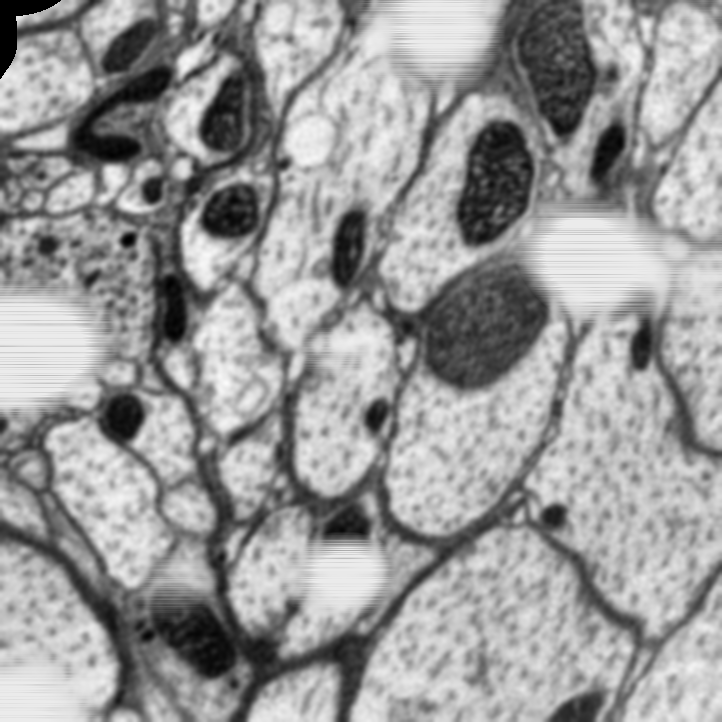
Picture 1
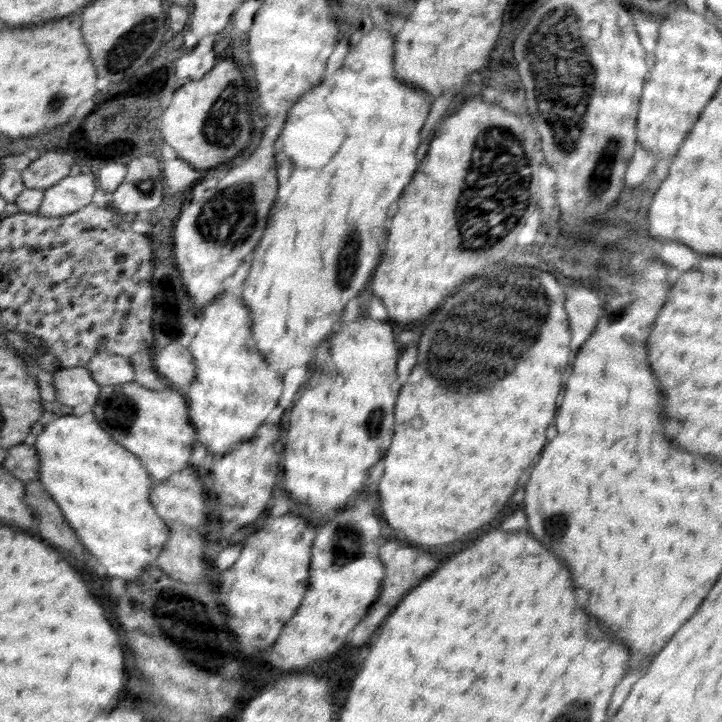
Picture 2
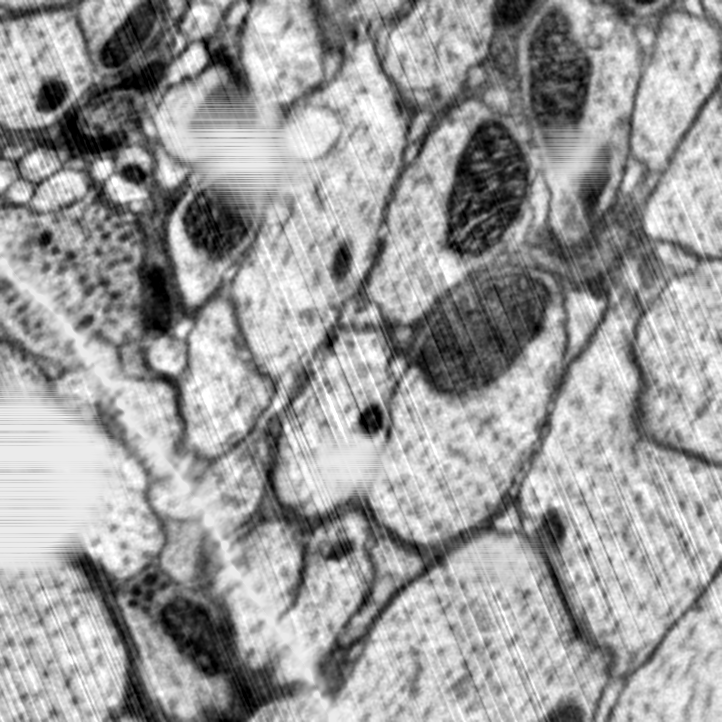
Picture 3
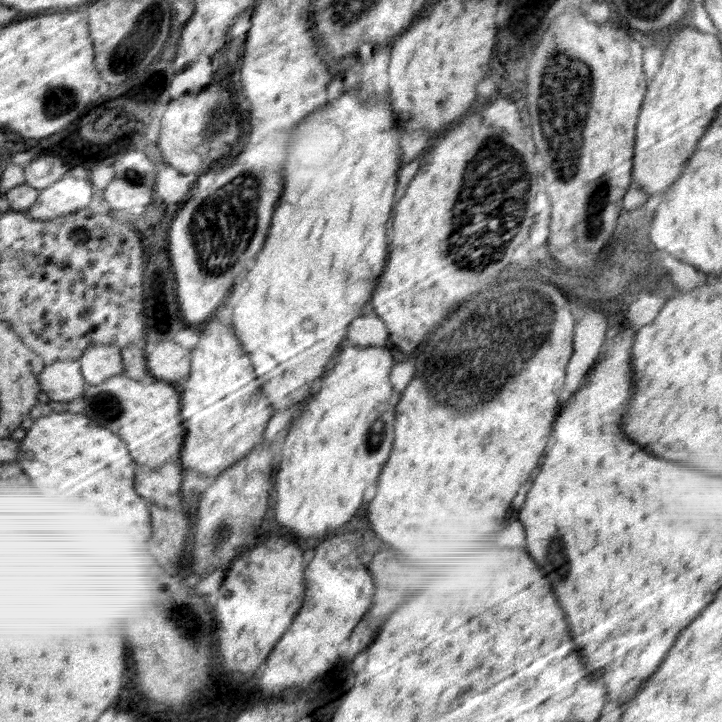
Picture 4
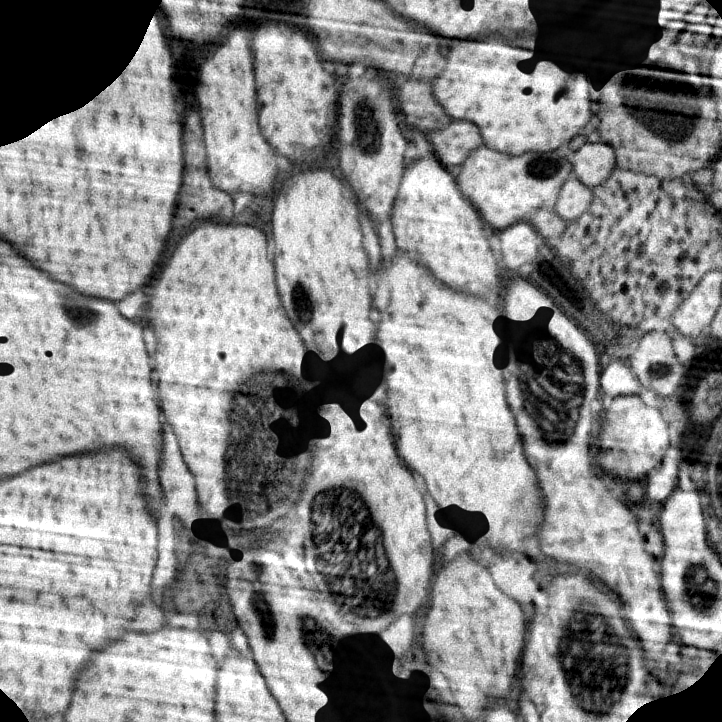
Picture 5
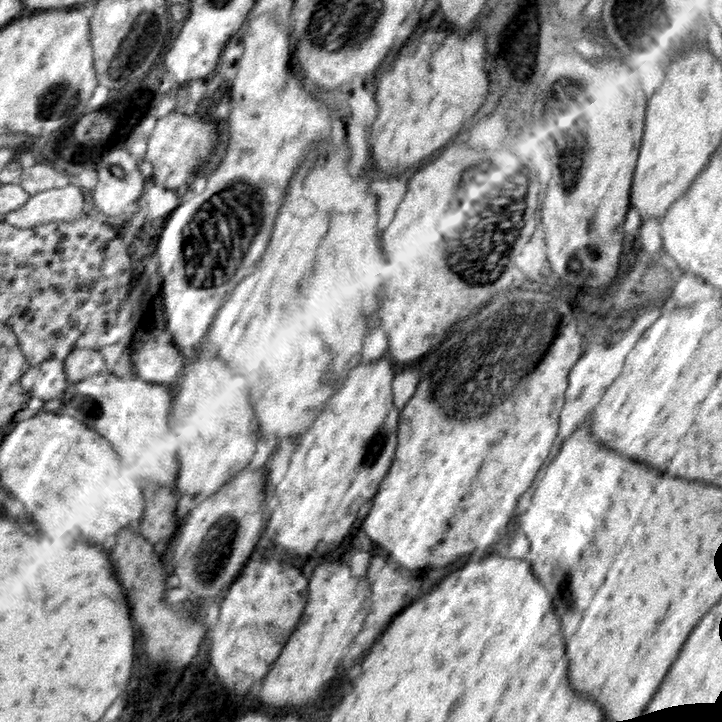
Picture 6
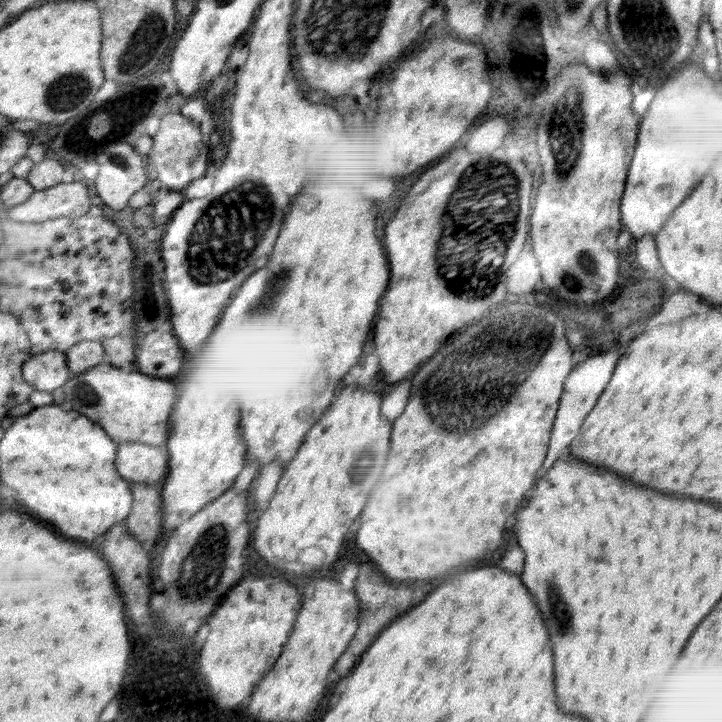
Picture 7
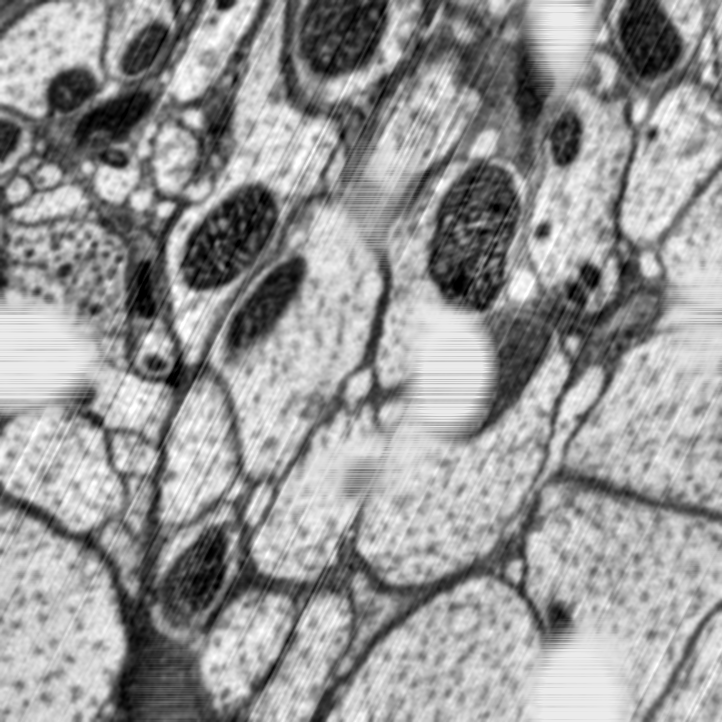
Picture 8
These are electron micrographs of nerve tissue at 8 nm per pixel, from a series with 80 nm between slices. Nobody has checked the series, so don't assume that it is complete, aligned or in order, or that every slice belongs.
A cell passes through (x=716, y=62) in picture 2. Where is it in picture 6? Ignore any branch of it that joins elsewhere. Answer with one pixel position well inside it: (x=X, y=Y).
(x=687, y=120)

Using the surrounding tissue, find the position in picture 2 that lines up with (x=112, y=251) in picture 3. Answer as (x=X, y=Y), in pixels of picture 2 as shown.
(x=117, y=258)

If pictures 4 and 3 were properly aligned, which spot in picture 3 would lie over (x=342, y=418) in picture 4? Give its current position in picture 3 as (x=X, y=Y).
(x=337, y=411)

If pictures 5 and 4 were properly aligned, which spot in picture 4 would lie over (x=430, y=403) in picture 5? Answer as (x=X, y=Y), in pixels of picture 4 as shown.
(x=332, y=286)

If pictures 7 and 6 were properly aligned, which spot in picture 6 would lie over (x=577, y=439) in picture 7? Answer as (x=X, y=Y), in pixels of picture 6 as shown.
(x=583, y=434)

